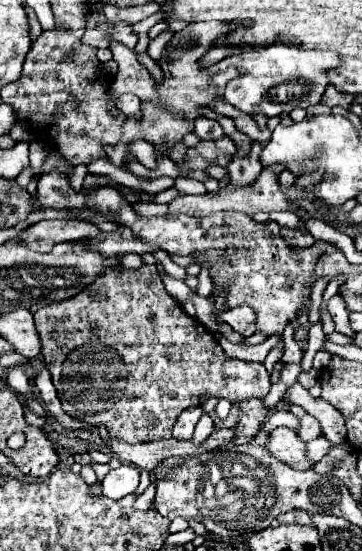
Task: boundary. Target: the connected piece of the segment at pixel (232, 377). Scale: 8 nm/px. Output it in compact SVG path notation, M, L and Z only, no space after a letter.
M142 265L136 271L106 271L76 297L36 311L34 319L42 339L42 357L64 411L90 425L106 425L110 435L126 443L142 443L170 439L178 415L184 409L204 405L212 397L234 403L268 395L270 375L264 365L230 359L216 343L212 331L178 309L180 303L164 289L156 265Z

